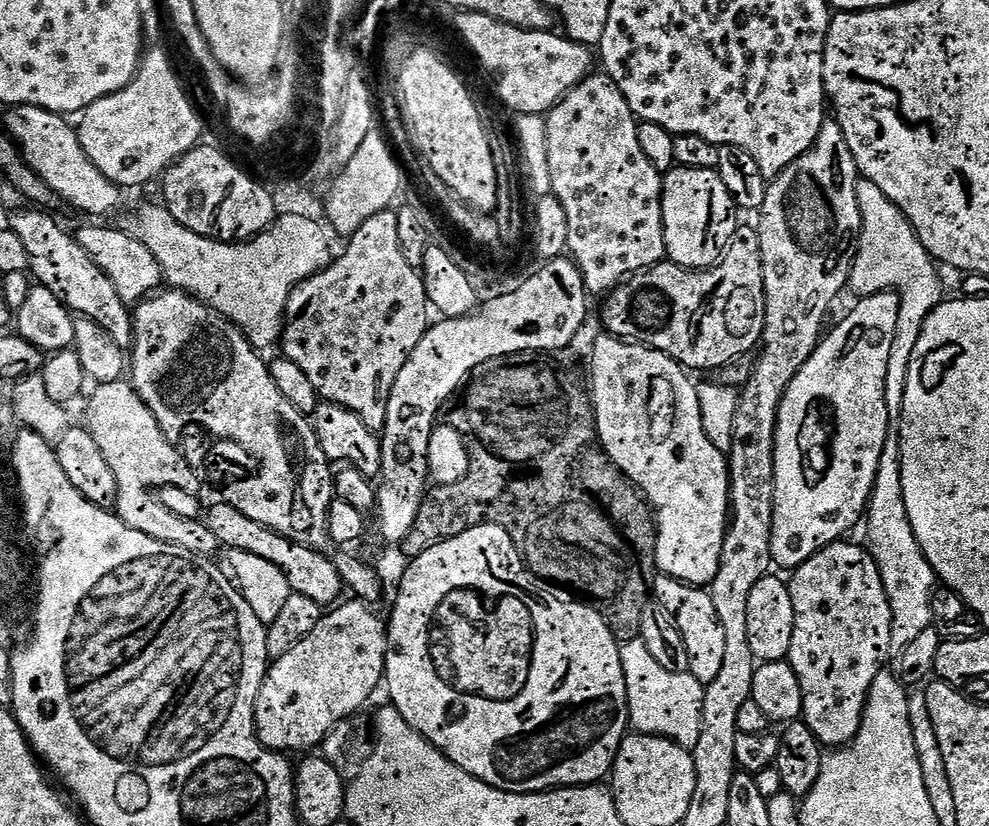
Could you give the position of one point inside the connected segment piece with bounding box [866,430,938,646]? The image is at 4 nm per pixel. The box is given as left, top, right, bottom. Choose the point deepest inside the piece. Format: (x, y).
(909, 580)

